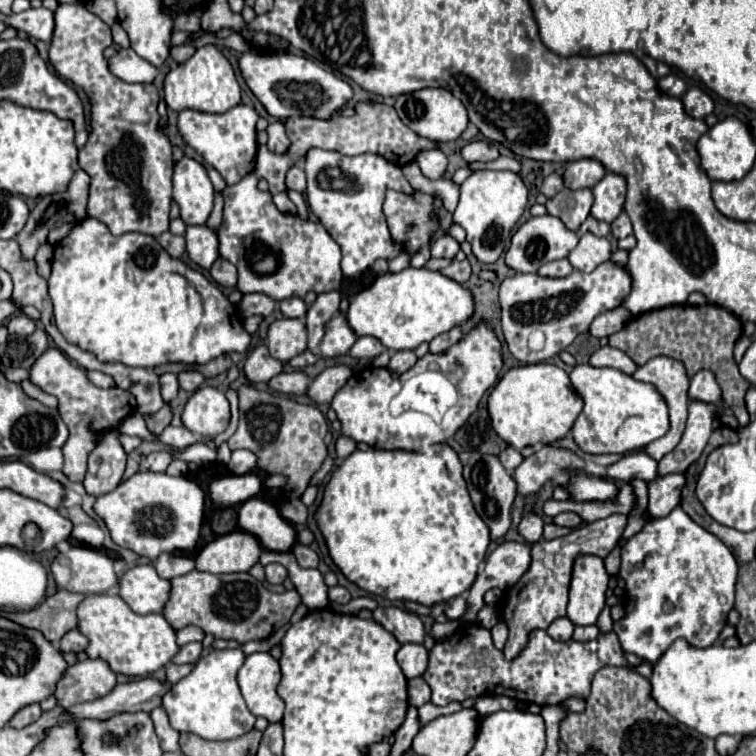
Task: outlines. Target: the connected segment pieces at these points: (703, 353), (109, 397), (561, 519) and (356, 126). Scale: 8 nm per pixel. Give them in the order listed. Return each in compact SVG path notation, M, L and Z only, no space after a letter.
M683 304L651 310L631 318L621 332L609 336L609 346L623 350L637 366L643 366L647 360L655 356L669 356L685 366L689 378L693 378L699 370L711 370L717 376L717 384L723 390L723 402L729 404L729 408L739 420L739 426L745 426L749 422L749 414L743 398L751 384L745 382L745 378L741 378L739 368L733 360L733 346L739 336L741 336L741 320L733 316L729 310L713 304L705 306Z
M49 348L45 350L45 354L41 354L41 358L37 358L37 362L29 370L29 380L43 392L59 398L59 414L69 428L69 440L63 446L63 474L69 480L81 482L87 470L87 456L97 446L97 436L117 428L123 418L137 410L133 394L117 386L109 390L93 386L87 378L87 370L81 366L73 366L71 360L59 348Z
M566 512L555 516L553 522L559 526L575 528L582 523L582 520L578 514Z
M357 104L357 114L355 116L341 116L331 120L317 120L317 118L305 118L305 116L293 116L285 122L287 128L287 138L291 140L291 146L285 150L285 154L275 154L267 146L259 146L257 154L257 166L255 166L255 176L265 178L269 182L269 192L277 194L285 190L285 174L291 166L295 166L299 160L307 156L311 148L321 148L321 150L337 150L339 154L345 156L357 156L365 152L381 154L389 162L403 166L411 162L417 152L427 150L427 148L437 148L435 142L415 134L409 126L401 122L397 116L395 108L385 106L385 104Z

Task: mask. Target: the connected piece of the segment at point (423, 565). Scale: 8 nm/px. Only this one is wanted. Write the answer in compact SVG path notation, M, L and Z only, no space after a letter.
M435 444L427 452L407 452L407 450L367 450L367 452L363 452L363 450L355 450L349 458L345 458L337 466L337 470L331 474L331 480L327 482L325 492L323 492L323 500L315 512L315 520L319 524L323 538L325 538L325 544L329 548L329 556L335 562L335 566L343 572L343 576L369 594L383 596L387 600L411 600L411 602L419 602L425 606L447 602L447 600L459 596L461 592L469 590L475 576L477 576L479 564L485 558L487 546L489 546L489 528L485 526L485 522L479 518L479 514L473 508L473 502L471 502L469 492L465 488L465 480L461 476L461 470L463 470L463 464L461 464L459 456L447 444Z

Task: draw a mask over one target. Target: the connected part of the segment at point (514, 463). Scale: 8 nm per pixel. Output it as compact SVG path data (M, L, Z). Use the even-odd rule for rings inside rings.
M507 446L507 448L499 454L499 460L501 460L501 464L505 466L505 470L507 470L509 474L513 474L513 470L523 462L523 456L521 456L513 446Z

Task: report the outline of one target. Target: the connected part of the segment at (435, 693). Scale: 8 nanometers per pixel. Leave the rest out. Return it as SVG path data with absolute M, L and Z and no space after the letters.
M463 624L449 638L435 642L435 646L429 652L429 666L423 674L423 680L431 688L431 702L435 706L447 706L449 702L465 702L467 698L477 698L477 696L487 696L487 694L503 694L515 700L549 706L569 696L587 698L591 690L591 680L595 672L603 666L627 666L629 668L629 662L623 658L619 638L613 630L601 632L595 640L589 640L589 642L577 642L573 638L569 642L557 642L547 634L547 630L537 628L537 630L531 630L525 648L513 660L507 660L503 652L495 648L491 632L487 628L479 624Z

